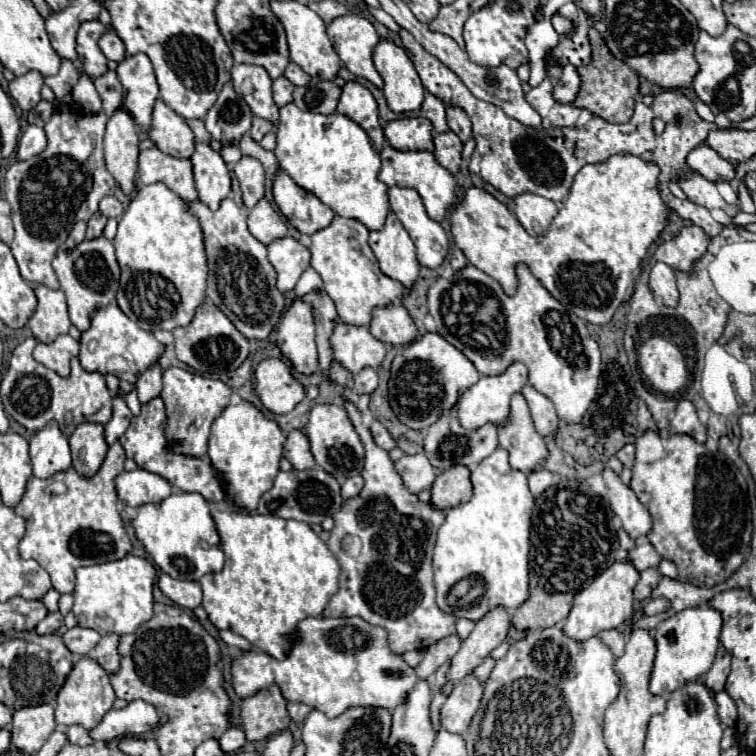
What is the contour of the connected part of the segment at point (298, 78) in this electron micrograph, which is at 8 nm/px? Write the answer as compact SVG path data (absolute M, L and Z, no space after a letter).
M289 62L285 68L285 76L295 84L295 86L307 86L311 82L311 76L303 72L295 62Z

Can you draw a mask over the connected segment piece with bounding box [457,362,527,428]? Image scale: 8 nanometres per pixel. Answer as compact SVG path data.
M513 362L507 366L505 372L497 376L481 376L477 384L473 384L469 390L465 390L457 402L457 418L461 426L465 428L479 428L485 422L493 422L497 426L507 422L509 414L509 400L511 394L521 392L521 388L527 384L527 366L521 362Z

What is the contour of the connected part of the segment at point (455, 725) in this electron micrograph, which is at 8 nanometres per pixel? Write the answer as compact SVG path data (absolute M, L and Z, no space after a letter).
M467 674L457 682L441 706L441 726L455 734L465 734L483 696L483 684L475 674Z

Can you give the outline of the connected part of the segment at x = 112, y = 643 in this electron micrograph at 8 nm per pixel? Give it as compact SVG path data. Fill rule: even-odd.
M107 634L101 638L101 642L89 652L89 658L97 660L107 672L115 672L119 668L119 652L117 652L117 634Z

